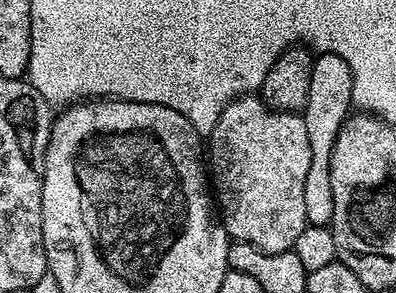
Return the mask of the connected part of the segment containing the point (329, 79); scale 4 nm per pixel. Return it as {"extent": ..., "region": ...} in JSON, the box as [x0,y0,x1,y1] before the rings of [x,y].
{"extent":[301,66,353,226],"region":[[[322,66],[316,67],[309,82],[309,98],[307,107],[301,115],[305,122],[305,130],[309,133],[309,174],[305,174],[305,218],[313,226],[328,226],[333,218],[333,188],[329,183],[329,158],[333,154],[333,142],[337,142],[337,134],[341,126],[352,115],[351,91],[353,78],[346,70],[330,72]]]}

